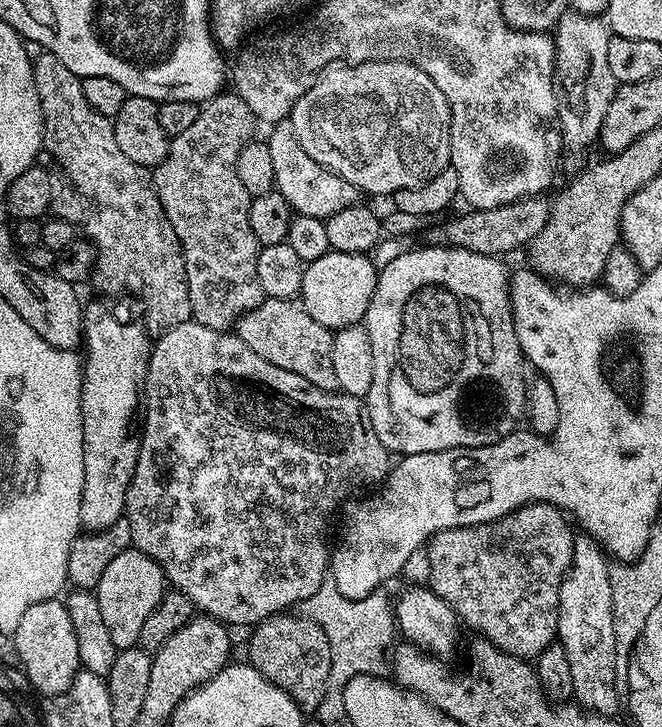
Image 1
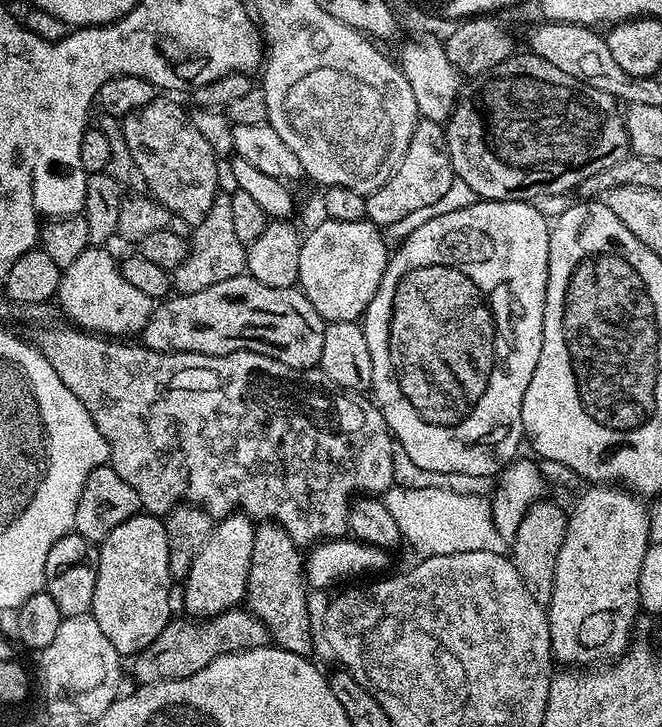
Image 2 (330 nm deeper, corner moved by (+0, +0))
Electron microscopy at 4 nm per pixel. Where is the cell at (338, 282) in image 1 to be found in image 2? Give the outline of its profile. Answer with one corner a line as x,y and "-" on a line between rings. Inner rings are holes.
327,218
309,236
303,237
298,254
299,289
304,293
314,310
318,310
325,322
333,320
355,320
363,317
370,306
374,294
378,294
378,286
386,274
386,266
390,259
390,249
384,244
384,234
375,224
366,218
358,222
338,222

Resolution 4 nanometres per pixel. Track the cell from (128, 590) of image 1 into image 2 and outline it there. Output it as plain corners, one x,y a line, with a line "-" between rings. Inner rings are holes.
151,514
131,516
122,526
114,526
99,545
98,570
94,582
91,616
110,638
110,646
121,657
132,658
146,650
173,619
170,550
163,519

